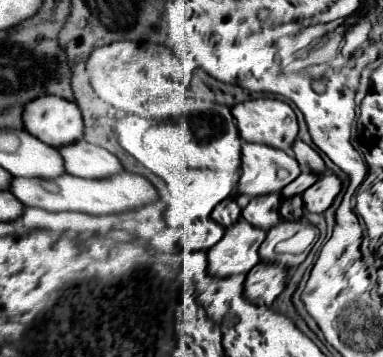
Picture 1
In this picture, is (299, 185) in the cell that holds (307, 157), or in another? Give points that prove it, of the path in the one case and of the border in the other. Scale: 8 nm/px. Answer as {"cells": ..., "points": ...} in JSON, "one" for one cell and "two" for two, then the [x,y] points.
{"cells":"two","points":[[304,170],[313,172],[314,174],[319,175],[319,177]]}

